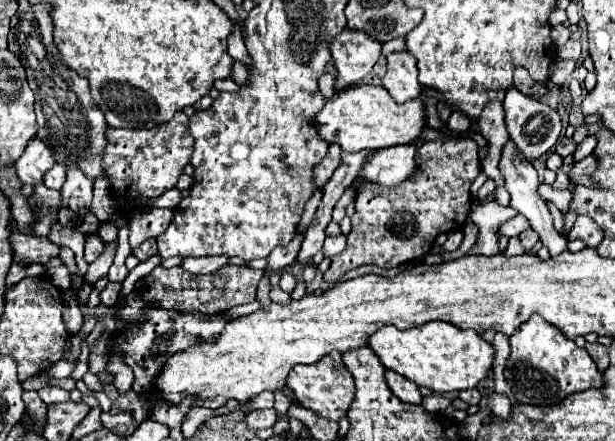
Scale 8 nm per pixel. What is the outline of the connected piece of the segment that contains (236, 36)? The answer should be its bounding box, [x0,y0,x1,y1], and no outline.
[227,22,251,68]

